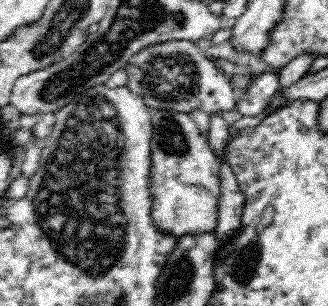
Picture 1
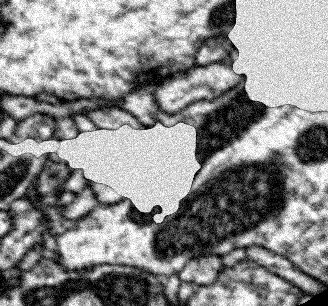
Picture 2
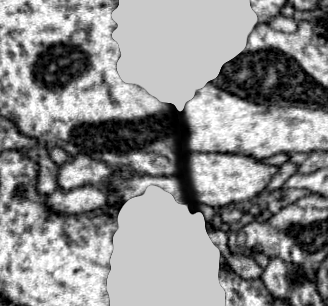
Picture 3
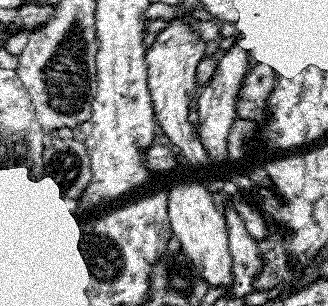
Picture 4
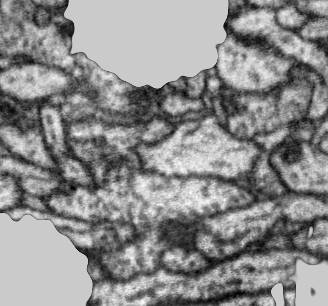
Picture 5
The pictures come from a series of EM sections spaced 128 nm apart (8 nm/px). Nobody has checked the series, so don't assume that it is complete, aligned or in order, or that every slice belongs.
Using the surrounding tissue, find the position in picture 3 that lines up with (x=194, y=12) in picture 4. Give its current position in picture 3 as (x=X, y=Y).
(x=302, y=190)

